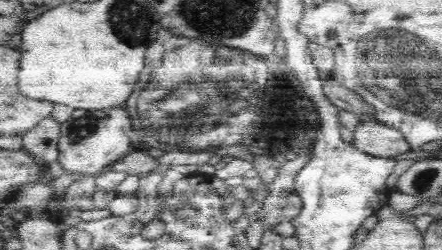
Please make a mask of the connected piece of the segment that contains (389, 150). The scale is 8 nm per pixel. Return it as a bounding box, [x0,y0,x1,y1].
[353,118,413,158]

